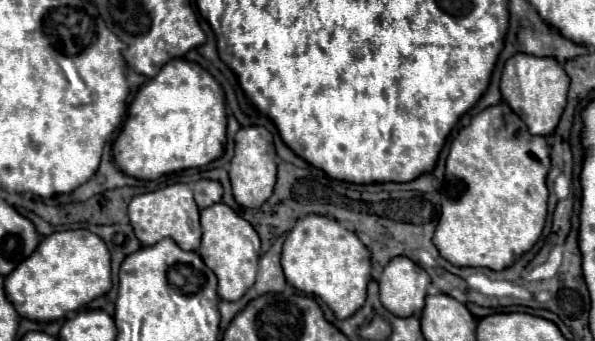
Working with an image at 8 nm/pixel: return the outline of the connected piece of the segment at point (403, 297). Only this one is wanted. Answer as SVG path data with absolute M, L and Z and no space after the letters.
M394 257L384 267L378 283L382 305L398 317L412 317L424 307L430 275L412 259Z

